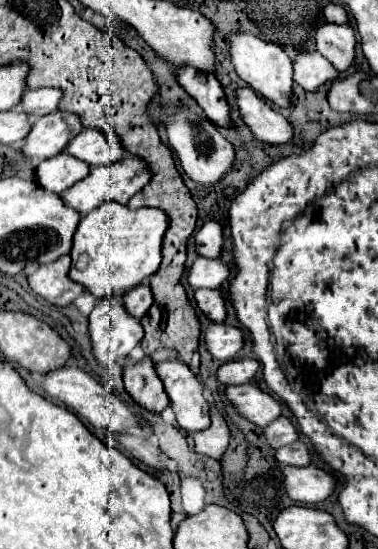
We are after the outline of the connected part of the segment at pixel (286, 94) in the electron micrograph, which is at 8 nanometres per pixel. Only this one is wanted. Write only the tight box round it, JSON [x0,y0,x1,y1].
[226,31,292,107]

